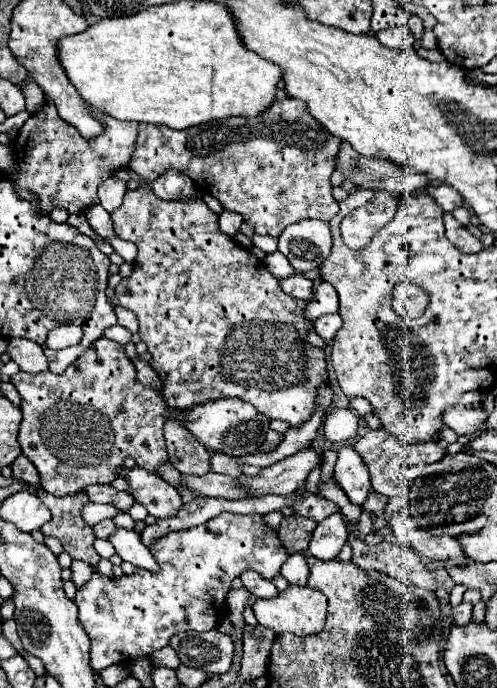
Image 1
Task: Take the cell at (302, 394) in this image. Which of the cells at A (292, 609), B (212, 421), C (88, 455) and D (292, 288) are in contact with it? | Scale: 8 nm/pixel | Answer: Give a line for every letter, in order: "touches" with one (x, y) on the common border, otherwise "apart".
A: apart
B: touches (231, 397)
C: touches (166, 403)
D: touches (288, 293)

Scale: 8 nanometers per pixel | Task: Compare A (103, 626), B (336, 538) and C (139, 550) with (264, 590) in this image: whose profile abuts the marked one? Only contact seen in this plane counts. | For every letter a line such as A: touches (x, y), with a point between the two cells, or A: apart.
A: touches (256, 572)
B: apart
C: apart

